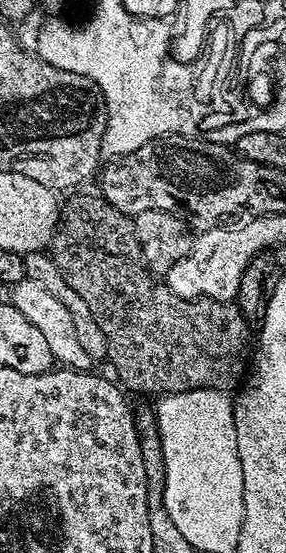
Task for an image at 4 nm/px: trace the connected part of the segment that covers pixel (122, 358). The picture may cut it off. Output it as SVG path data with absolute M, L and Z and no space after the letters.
M83 192L72 193L70 195L72 198L68 202L64 201L62 203L59 215L59 229L55 231L55 240L49 247L49 253L55 259L57 268L61 268L65 280L69 280L69 288L73 288L73 292L77 292L77 296L81 296L81 300L85 300L85 304L89 304L89 312L93 312L93 320L97 320L97 325L101 328L101 332L105 332L107 358L109 363L111 362L112 368L115 369L116 375L114 374L114 377L121 383L122 389L130 392L132 395L135 393L162 396L165 394L180 394L190 390L222 390L227 392L232 388L238 387L249 366L249 346L247 350L247 341L250 338L252 341L253 330L246 316L236 306L236 303L218 302L212 298L182 298L172 292L165 284L155 286L156 279L151 271L147 269L146 264L143 263L143 246L137 236L134 217L129 214L123 214L117 208L113 208L113 204L106 202L98 193L79 193Z

